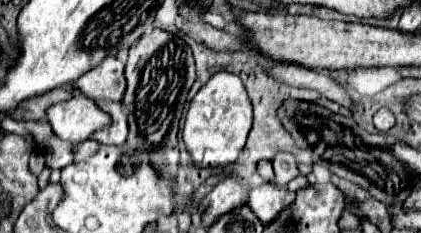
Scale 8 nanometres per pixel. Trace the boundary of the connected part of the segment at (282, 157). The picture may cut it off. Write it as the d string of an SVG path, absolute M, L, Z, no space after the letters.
M276 154L278 158L274 158L272 166L274 166L274 174L280 186L286 186L290 180L294 180L300 172L296 166L296 158L292 154Z

